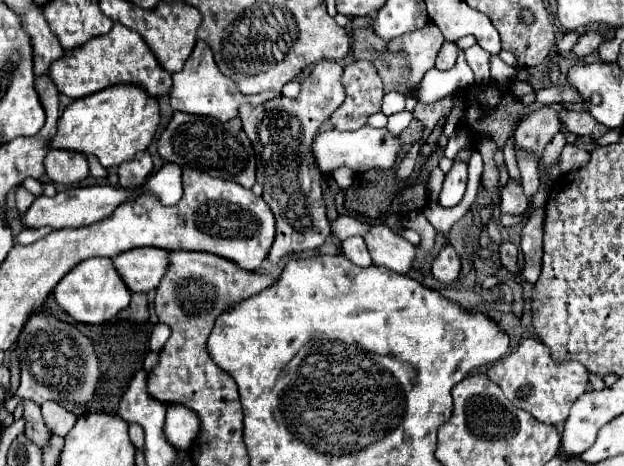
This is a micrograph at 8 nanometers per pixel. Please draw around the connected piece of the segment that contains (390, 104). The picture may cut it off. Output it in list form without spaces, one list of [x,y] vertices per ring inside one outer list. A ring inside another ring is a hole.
[[[398,91],[386,93],[384,101],[382,101],[382,113],[394,115],[394,113],[400,113],[400,111],[404,111],[404,95],[398,93]]]

